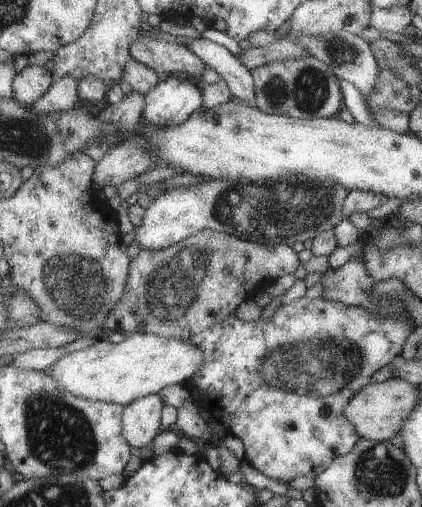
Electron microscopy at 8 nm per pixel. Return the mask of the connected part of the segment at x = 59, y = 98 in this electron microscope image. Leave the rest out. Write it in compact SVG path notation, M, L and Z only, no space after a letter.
M61 76L42 97L31 104L30 108L39 115L45 115L74 107L76 100L79 100L77 86L77 80L73 76Z

